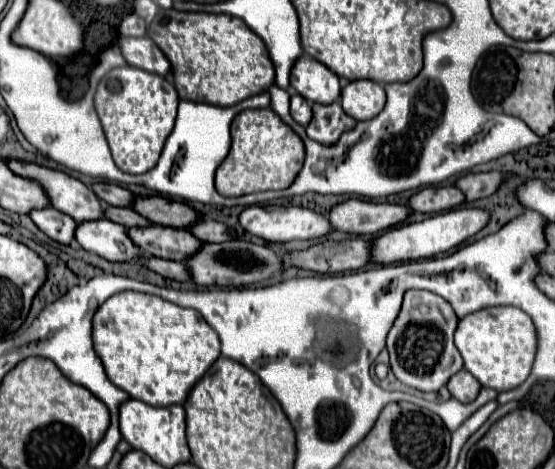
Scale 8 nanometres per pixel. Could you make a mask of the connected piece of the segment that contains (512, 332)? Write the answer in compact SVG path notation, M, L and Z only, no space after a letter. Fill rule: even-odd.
M486 307L460 319L456 329L456 347L464 359L464 369L470 371L482 387L510 391L526 381L536 357L538 337L528 313L518 307Z

